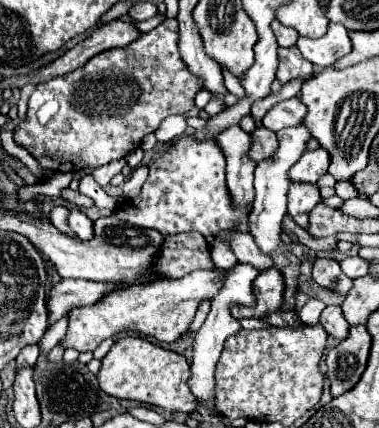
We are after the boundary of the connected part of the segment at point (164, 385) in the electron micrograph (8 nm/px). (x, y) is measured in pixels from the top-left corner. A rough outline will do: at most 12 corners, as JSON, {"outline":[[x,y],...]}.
{"outline":[[144,338],[114,342],[96,374],[114,398],[194,412],[190,364]]}

